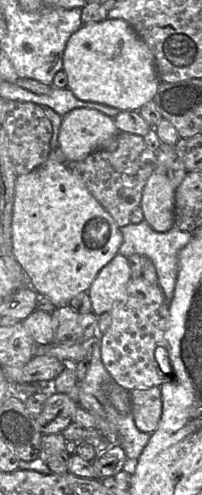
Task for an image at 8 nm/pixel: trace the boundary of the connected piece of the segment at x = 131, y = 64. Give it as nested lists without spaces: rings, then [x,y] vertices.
[[[107,18],[100,22],[82,25],[67,41],[62,69],[67,75],[67,88],[78,99],[101,103],[120,111],[139,111],[144,104],[153,100],[160,83],[152,51],[123,19]]]

